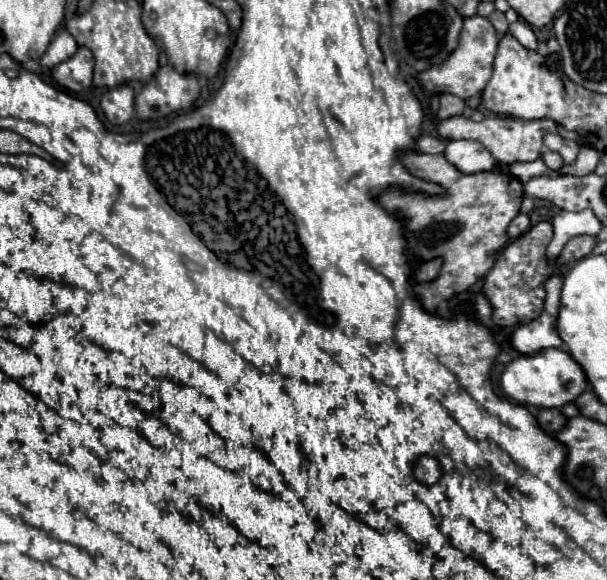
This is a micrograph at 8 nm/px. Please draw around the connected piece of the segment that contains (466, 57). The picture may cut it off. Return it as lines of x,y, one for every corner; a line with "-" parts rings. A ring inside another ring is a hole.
482,16
464,18
464,28
460,34
458,48
450,54
450,58
444,64
418,74
422,86
428,92
434,92
434,94
450,92
462,100
468,100
468,98
480,94
484,90
484,86
488,84
488,78
492,76
492,62
496,56
498,42
500,42
500,38
488,18
482,18

